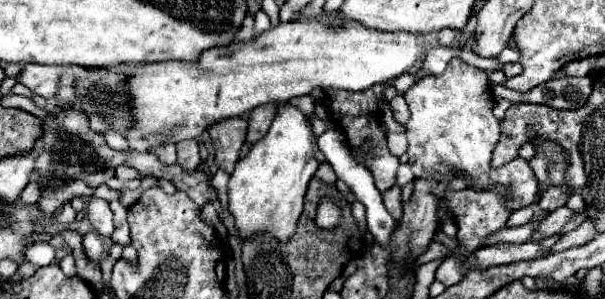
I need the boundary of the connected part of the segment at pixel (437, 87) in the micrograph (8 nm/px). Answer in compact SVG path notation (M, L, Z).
M458 57L452 59L446 71L438 77L422 77L404 95L412 115L406 123L408 137L408 165L416 179L426 175L438 181L446 177L468 177L470 189L488 189L502 185L510 191L508 211L522 209L536 199L538 179L528 161L512 161L506 167L494 169L490 165L492 151L500 139L500 121L492 115L494 99L490 95L490 81L486 71L472 67Z

